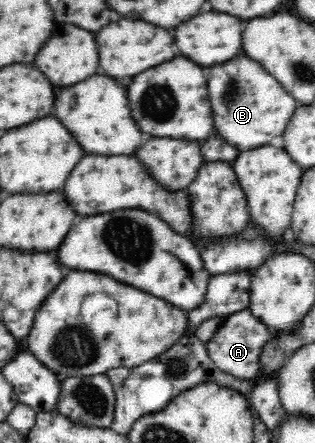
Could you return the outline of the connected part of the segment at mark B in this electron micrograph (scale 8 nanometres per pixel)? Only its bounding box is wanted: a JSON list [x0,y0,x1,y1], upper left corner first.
[208,55,299,151]

